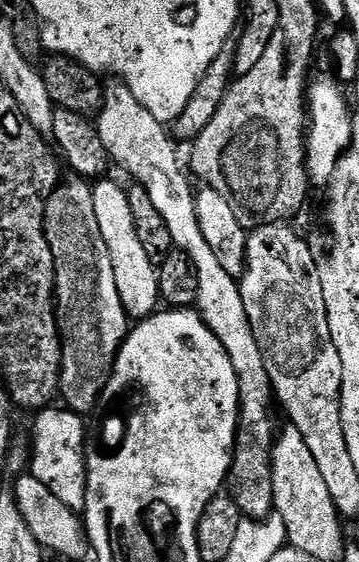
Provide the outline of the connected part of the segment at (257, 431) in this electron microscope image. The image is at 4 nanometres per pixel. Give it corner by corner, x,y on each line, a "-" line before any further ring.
120,79
113,81
116,82
109,82
105,86
104,105
96,119
99,137
108,147
111,160
115,164
123,162
136,177
134,179
147,190
150,199
154,199
154,207
158,207
158,213
162,219
166,219
166,227
170,227
173,246
188,253
190,259
194,259
194,267
198,267
198,312
214,331
225,351
232,354
234,369
240,379
240,430
236,433
236,453
232,457
230,493
245,518
263,519
274,509
272,448
278,432
276,417
272,414
272,380
266,371
264,353
256,341
252,324
248,322
237,278
226,273
202,235
194,186
188,182
189,174
184,174
180,167
177,144
171,132
138,101
127,82

